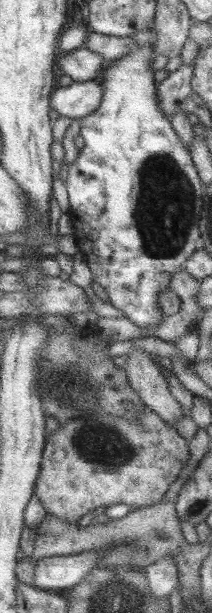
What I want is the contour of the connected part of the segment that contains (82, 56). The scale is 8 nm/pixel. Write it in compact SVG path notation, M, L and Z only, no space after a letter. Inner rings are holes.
M83 45L59 56L61 69L75 82L98 79L103 72L104 59L99 53Z

